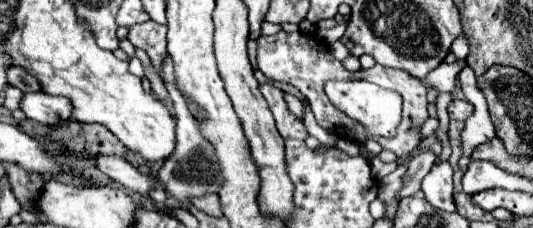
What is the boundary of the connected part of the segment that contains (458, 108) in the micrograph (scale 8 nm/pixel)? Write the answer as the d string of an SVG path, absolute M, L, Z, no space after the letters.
M453 101L453 103L449 105L449 117L451 117L451 119L465 121L471 113L473 113L473 105L467 103L467 101Z

